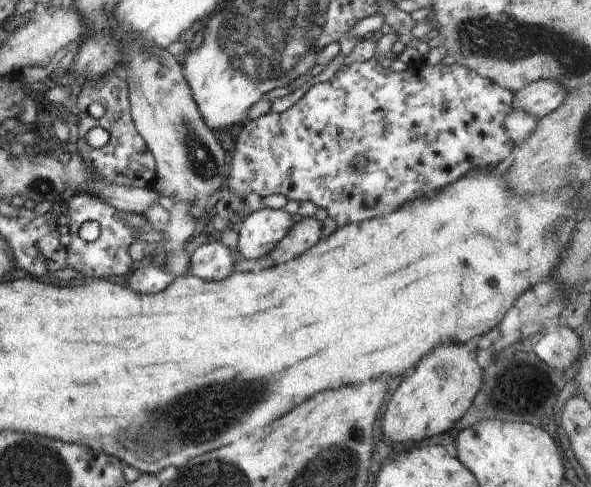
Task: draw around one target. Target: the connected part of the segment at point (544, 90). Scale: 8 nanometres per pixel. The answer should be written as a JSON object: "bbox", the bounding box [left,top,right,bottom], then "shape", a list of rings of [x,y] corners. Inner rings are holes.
{"bbox":[513,81,567,119],"shape":[[[535,81],[513,94],[513,109],[542,119],[556,111],[567,95],[567,91],[554,81]]]}

